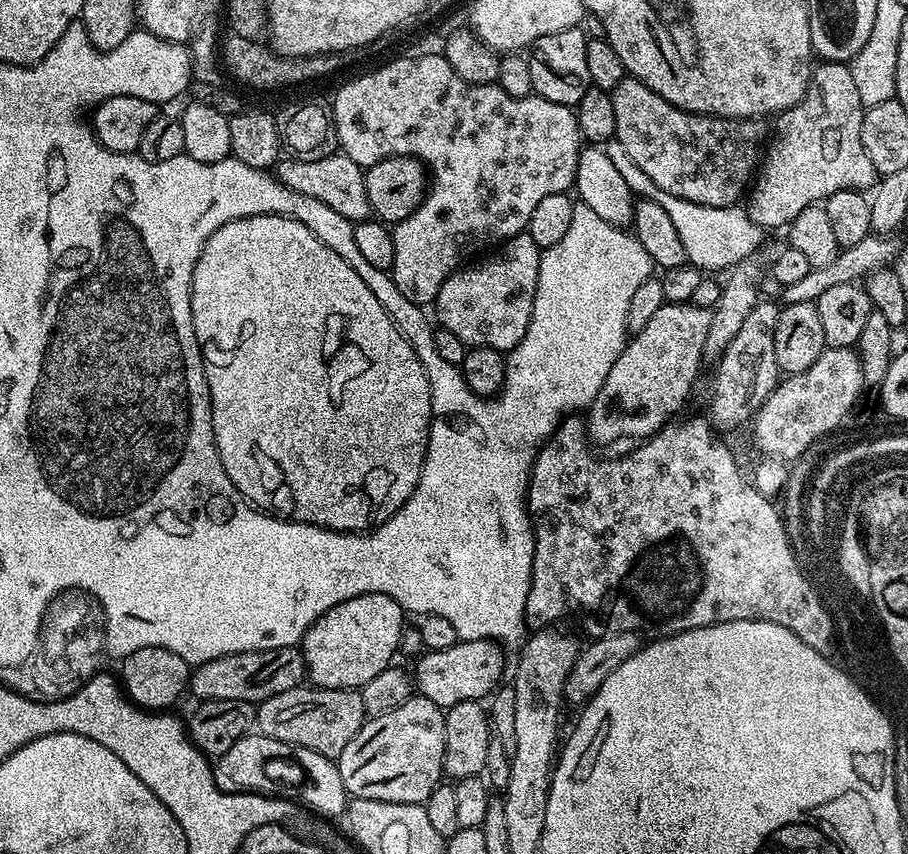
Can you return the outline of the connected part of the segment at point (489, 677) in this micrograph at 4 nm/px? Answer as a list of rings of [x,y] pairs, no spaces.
[[[460,640],[446,650],[425,651],[415,661],[415,691],[445,710],[453,708],[458,702],[483,701],[491,697],[501,683],[500,675],[504,672],[503,655],[505,653],[500,645],[491,640]]]

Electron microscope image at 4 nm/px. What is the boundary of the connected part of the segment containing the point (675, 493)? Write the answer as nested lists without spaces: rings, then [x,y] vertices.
[[[573,414],[564,417],[560,425],[552,431],[548,441],[536,452],[532,471],[528,474],[528,517],[532,520],[534,534],[534,562],[530,594],[526,598],[525,617],[536,626],[552,626],[559,616],[568,616],[580,611],[584,628],[589,637],[606,636],[610,632],[627,632],[635,629],[636,612],[646,623],[656,623],[660,636],[673,636],[691,628],[705,628],[711,624],[725,624],[727,620],[765,620],[778,626],[786,626],[790,634],[802,638],[810,650],[827,653],[834,644],[834,625],[831,613],[826,609],[819,593],[801,569],[800,562],[788,543],[788,531],[784,529],[782,512],[779,507],[772,508],[773,501],[762,495],[750,483],[749,477],[740,473],[736,456],[723,444],[721,437],[707,419],[688,416],[685,420],[673,419],[658,429],[647,440],[637,443],[633,452],[625,454],[621,460],[599,460],[590,447],[588,430],[583,419]]]

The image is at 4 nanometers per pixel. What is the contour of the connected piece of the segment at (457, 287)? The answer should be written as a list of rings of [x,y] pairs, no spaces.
[[[522,231],[517,236],[503,241],[498,251],[500,253],[497,256],[492,256],[489,260],[477,259],[472,262],[477,262],[477,264],[469,263],[467,266],[461,266],[448,276],[446,282],[442,282],[438,290],[434,309],[436,308],[435,319],[439,327],[450,330],[450,334],[455,334],[469,349],[490,347],[507,354],[514,346],[518,346],[518,342],[522,342],[530,326],[530,314],[534,310],[534,294],[538,286],[538,266],[542,249],[536,245],[534,238],[528,236],[527,231]]]

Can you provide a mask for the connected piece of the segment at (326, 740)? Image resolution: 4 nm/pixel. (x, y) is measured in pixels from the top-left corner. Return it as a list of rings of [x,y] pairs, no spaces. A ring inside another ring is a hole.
[[[297,686],[263,700],[256,709],[255,727],[261,736],[306,746],[306,750],[318,750],[318,754],[336,760],[350,746],[350,738],[358,734],[365,719],[364,703],[357,689]]]

